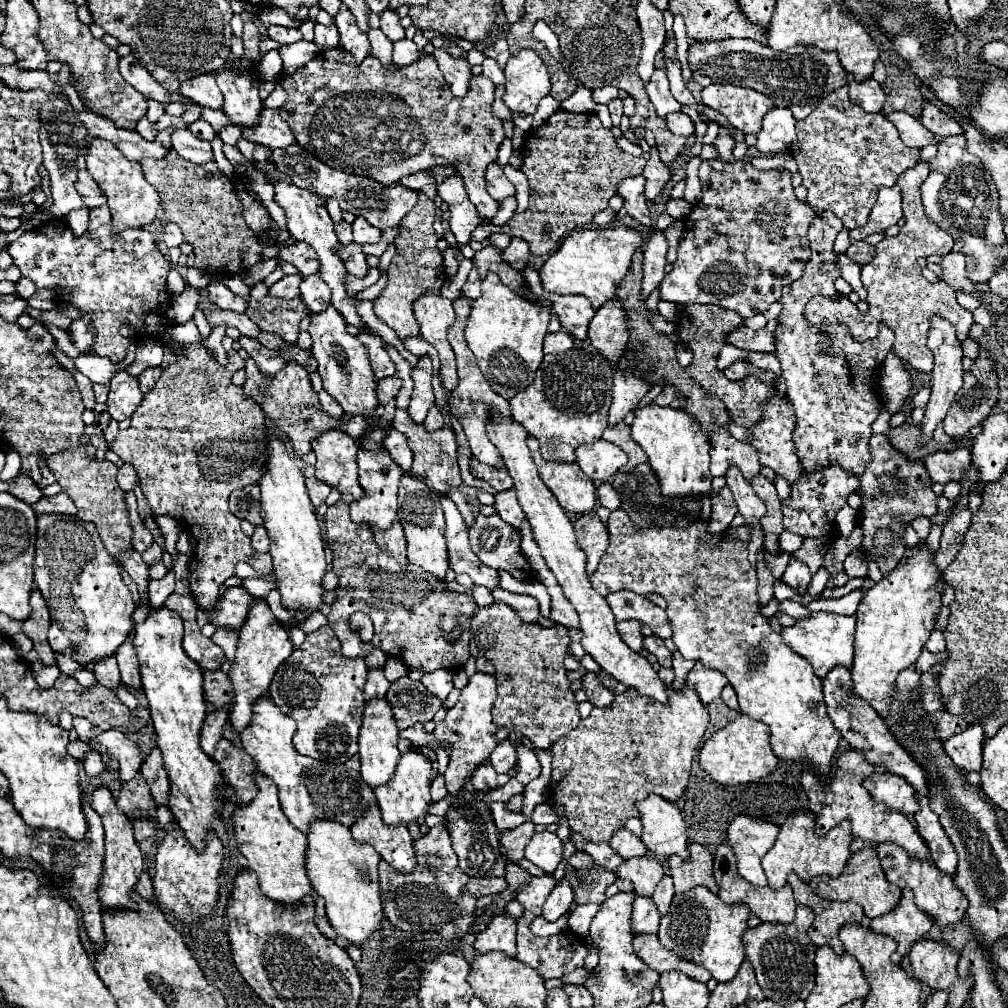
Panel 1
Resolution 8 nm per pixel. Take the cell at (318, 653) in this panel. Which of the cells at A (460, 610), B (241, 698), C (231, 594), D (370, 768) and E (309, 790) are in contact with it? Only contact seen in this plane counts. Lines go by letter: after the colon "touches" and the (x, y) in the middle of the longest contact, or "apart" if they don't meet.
A: touches (340, 645)
B: touches (276, 671)
C: apart
D: touches (359, 728)
E: touches (294, 734)

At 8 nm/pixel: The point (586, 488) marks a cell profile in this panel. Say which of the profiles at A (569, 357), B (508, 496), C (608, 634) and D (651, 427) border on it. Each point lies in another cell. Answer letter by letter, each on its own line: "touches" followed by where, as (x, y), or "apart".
A: touches (546, 458)
B: apart
C: touches (541, 478)
D: apart

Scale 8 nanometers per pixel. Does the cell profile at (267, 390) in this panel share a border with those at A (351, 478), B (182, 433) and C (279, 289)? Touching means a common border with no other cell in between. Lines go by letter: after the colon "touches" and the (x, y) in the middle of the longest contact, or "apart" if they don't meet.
A: touches (319, 436)
B: touches (254, 401)
C: apart

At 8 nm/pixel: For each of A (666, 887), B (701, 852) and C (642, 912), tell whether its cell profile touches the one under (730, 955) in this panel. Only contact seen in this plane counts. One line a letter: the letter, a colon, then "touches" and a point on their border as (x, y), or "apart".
A: touches (669, 906)
B: touches (698, 886)
C: touches (658, 924)

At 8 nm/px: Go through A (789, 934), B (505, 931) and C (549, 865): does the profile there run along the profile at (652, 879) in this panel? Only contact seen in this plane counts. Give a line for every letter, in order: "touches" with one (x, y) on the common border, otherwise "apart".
A: apart
B: apart
C: apart

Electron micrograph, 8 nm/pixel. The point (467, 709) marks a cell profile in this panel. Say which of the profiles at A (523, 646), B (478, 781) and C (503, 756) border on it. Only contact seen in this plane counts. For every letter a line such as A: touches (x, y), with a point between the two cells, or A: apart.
A: touches (493, 703)
B: touches (476, 770)
C: touches (492, 750)

